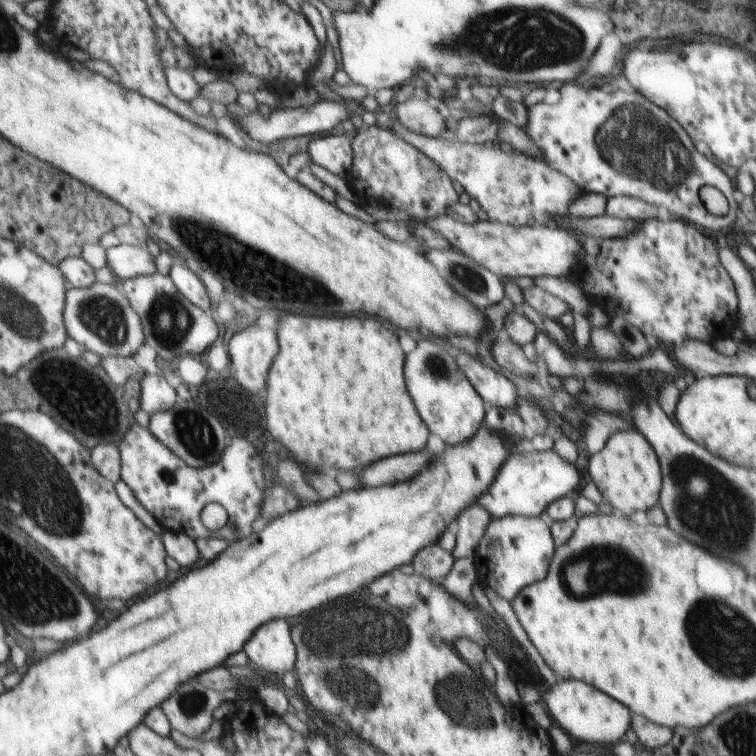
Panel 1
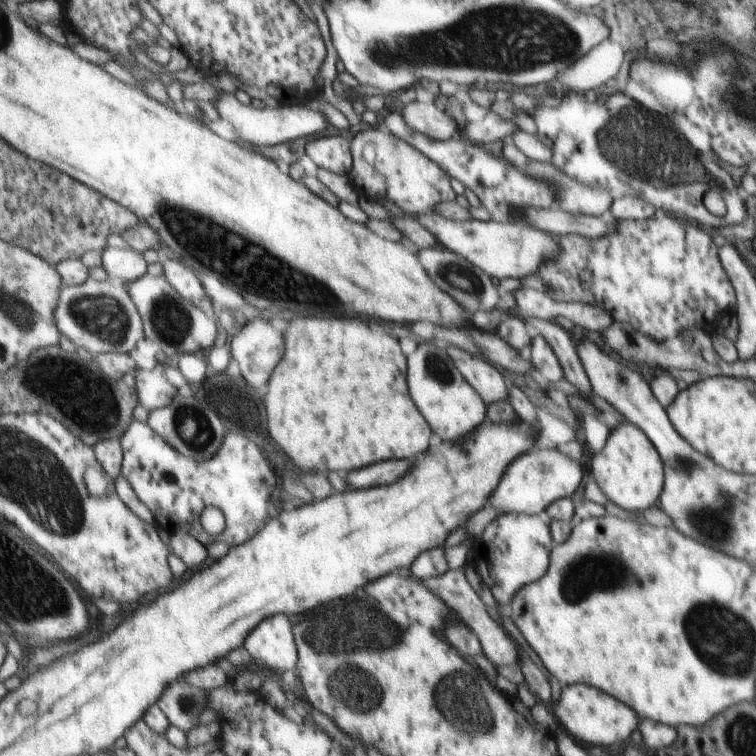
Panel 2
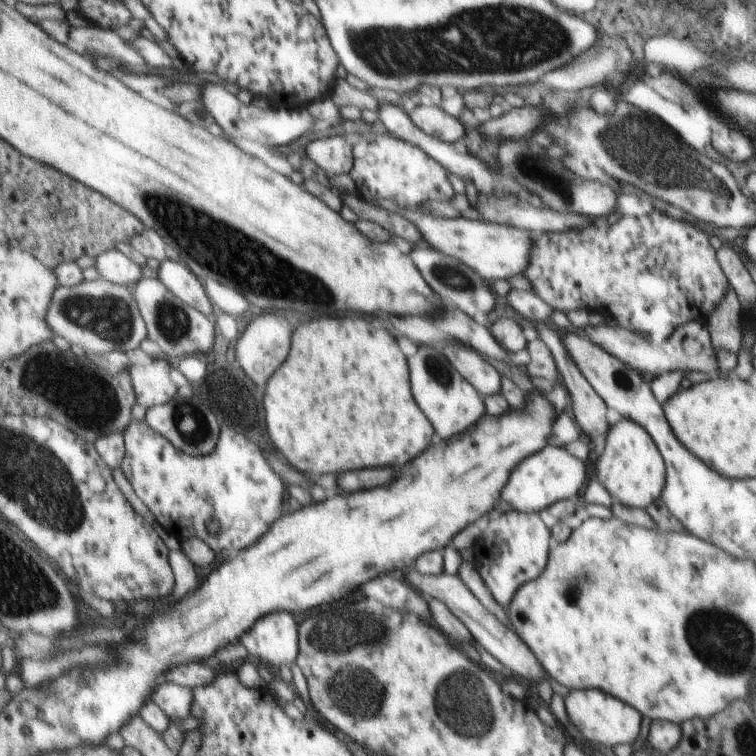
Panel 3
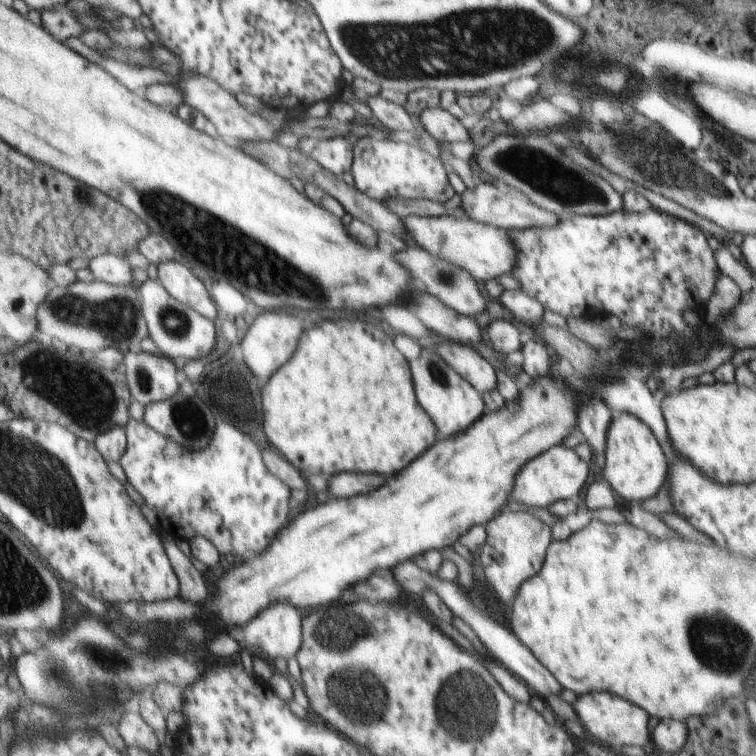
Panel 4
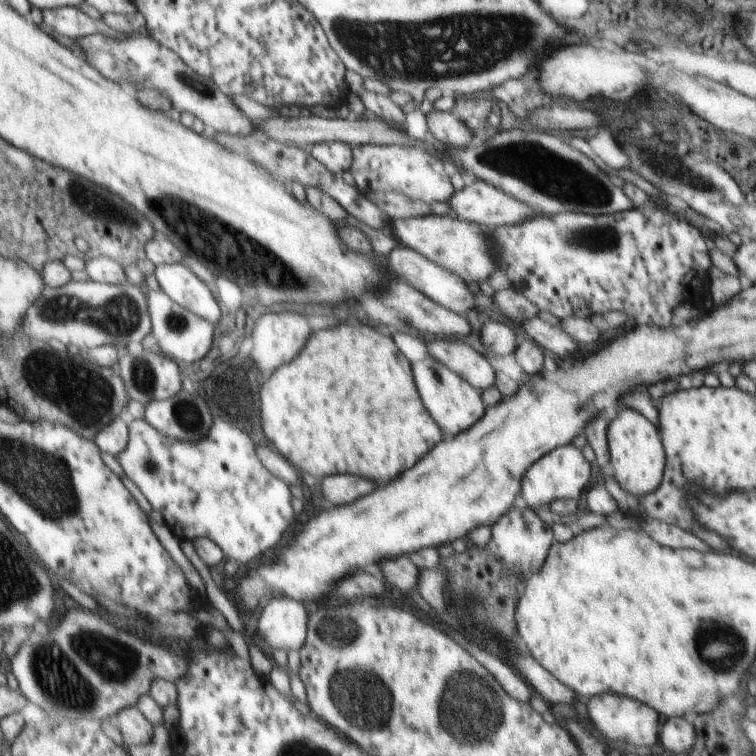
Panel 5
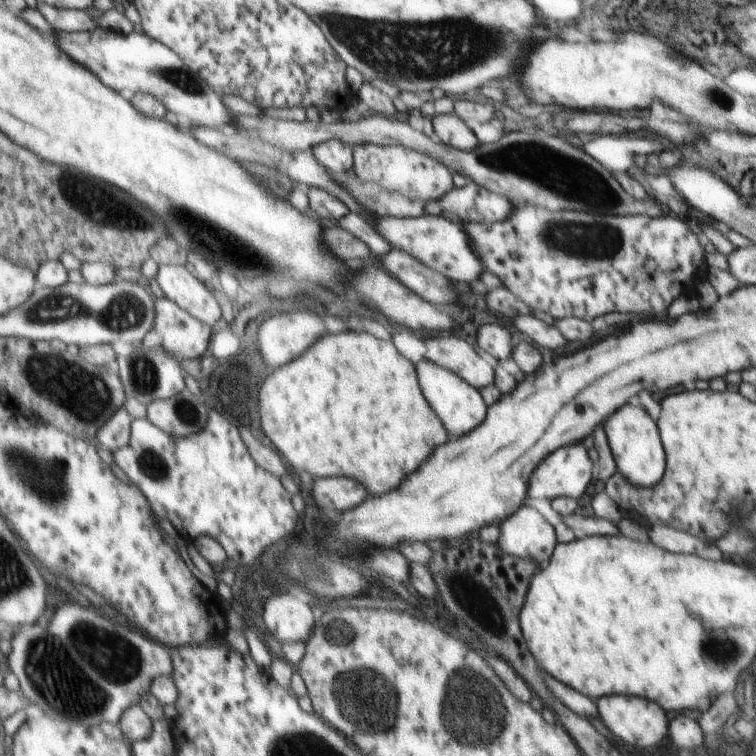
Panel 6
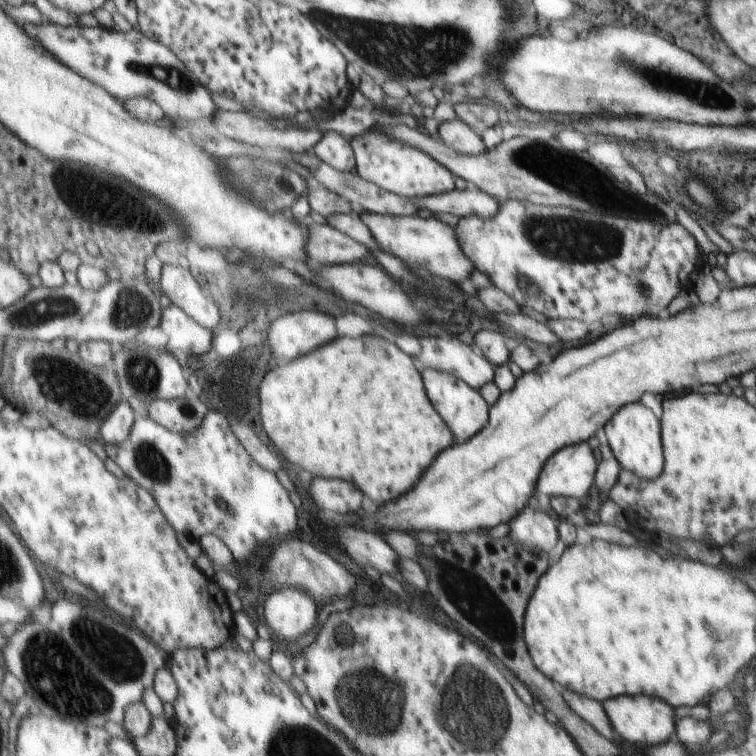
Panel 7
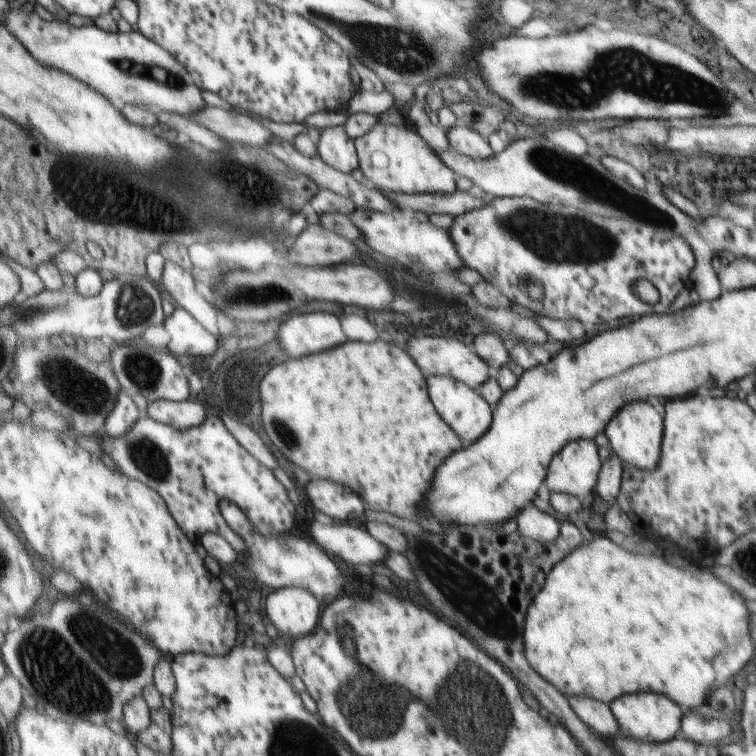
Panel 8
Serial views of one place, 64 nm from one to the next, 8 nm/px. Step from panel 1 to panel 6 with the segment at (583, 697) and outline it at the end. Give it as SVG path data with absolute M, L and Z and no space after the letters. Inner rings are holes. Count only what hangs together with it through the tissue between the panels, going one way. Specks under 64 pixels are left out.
M602 696L595 700L598 718L605 728L611 732L613 738L619 743L627 742L637 749L648 749L659 746L667 736L667 718L665 710L656 702L646 698L633 698L633 696Z

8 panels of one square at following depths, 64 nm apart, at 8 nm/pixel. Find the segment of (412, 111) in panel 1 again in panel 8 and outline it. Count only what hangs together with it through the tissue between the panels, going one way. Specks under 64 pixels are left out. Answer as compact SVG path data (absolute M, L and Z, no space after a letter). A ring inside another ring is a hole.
M456 123L445 134L449 149L455 153L477 160L485 160L494 155L487 138L481 136L476 129L471 130Z

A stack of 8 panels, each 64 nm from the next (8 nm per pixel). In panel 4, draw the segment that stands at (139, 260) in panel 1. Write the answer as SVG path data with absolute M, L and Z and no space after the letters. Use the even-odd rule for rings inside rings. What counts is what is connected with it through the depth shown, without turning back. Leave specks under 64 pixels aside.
M105 253L90 260L90 270L94 278L112 285L135 284L130 268L132 267L126 257L114 253Z

